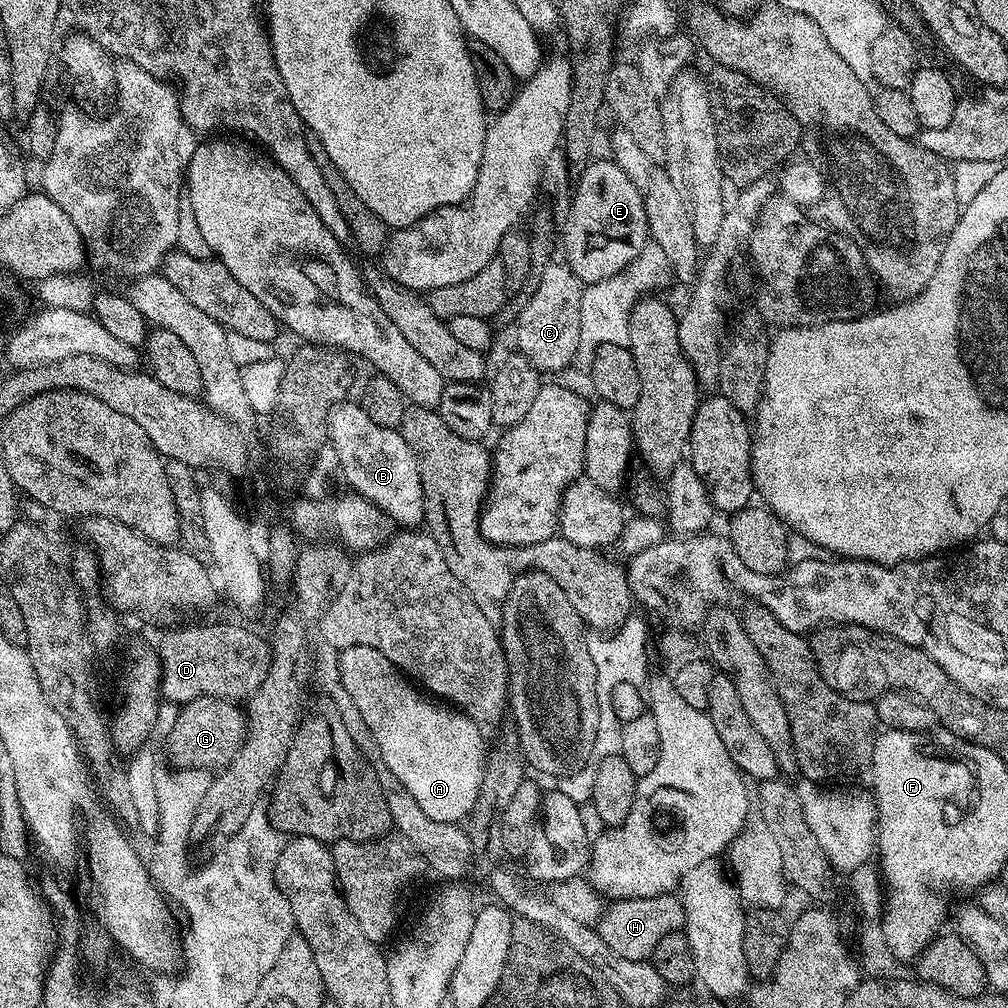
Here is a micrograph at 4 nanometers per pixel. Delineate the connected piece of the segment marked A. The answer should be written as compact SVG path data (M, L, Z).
M350 646L343 649L339 656L339 687L344 688L354 701L354 706L358 706L358 714L362 714L362 722L370 726L370 734L374 734L374 742L378 742L378 750L382 750L386 766L394 770L394 778L398 778L398 782L402 782L402 786L406 786L406 790L414 794L414 802L422 806L422 814L426 814L426 818L451 824L463 821L463 816L465 819L476 804L480 783L484 777L485 733L481 732L480 727L464 715L463 711L445 706L429 698L419 687L413 686L409 677L393 666L386 654L374 650L374 646Z

